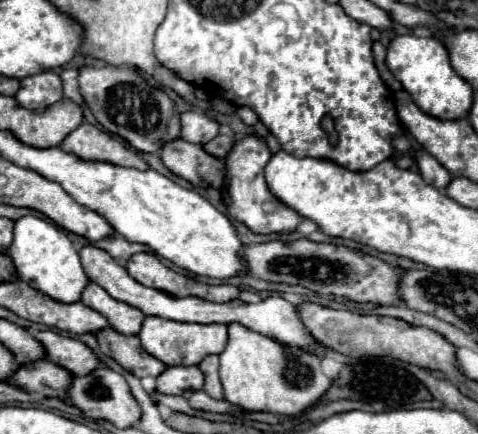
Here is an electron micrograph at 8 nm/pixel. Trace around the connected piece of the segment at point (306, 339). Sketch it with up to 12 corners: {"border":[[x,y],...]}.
{"border":[[97,246],[79,250],[91,282],[145,316],[241,324],[325,356],[297,308],[281,296],[257,304],[173,298],[133,280]]}

